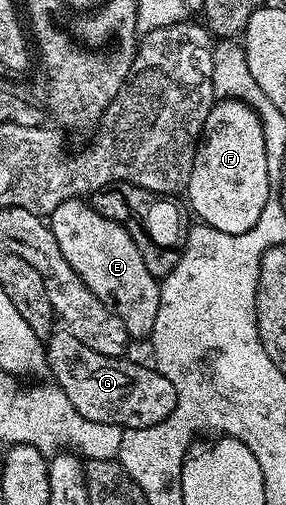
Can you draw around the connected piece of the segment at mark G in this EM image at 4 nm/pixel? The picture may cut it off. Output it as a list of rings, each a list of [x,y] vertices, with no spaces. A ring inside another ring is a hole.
[[[64,328],[49,335],[47,353],[52,381],[67,392],[67,400],[75,404],[75,412],[92,422],[138,430],[165,422],[177,404],[177,393],[171,380],[164,378],[155,368],[125,362],[124,357],[103,356],[87,348],[83,340],[75,340],[75,336]]]

